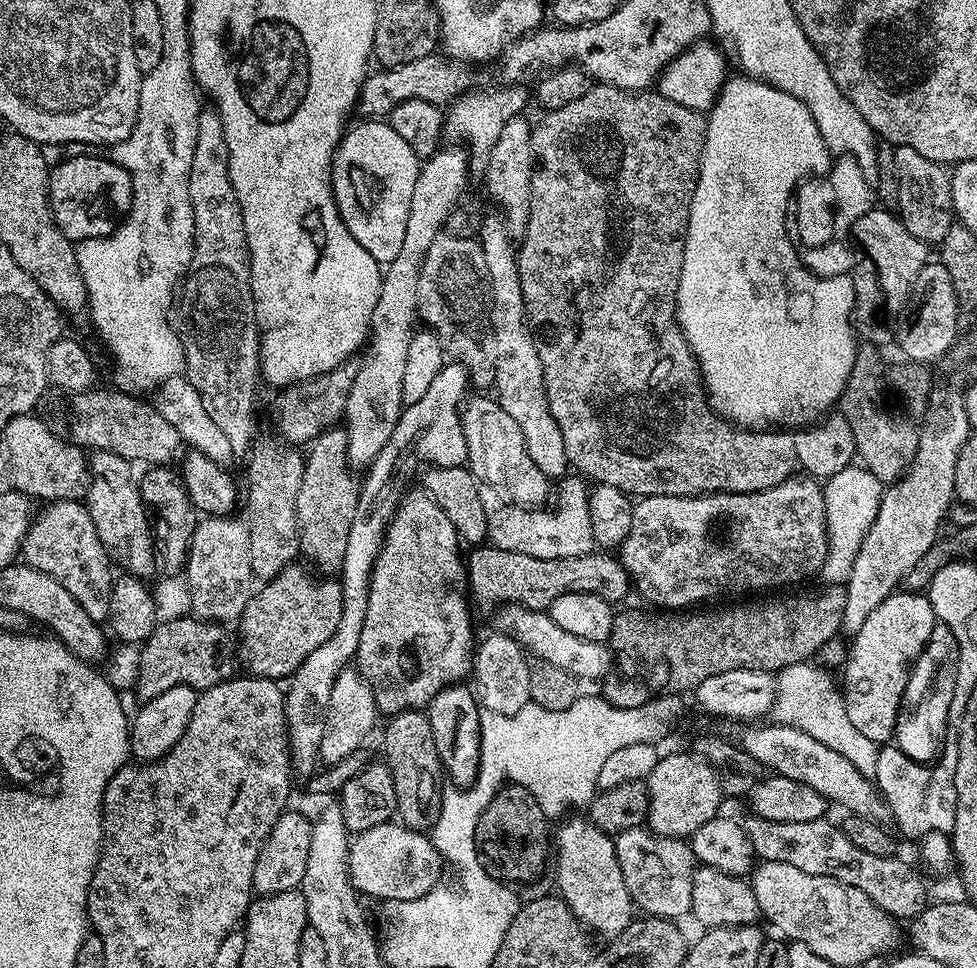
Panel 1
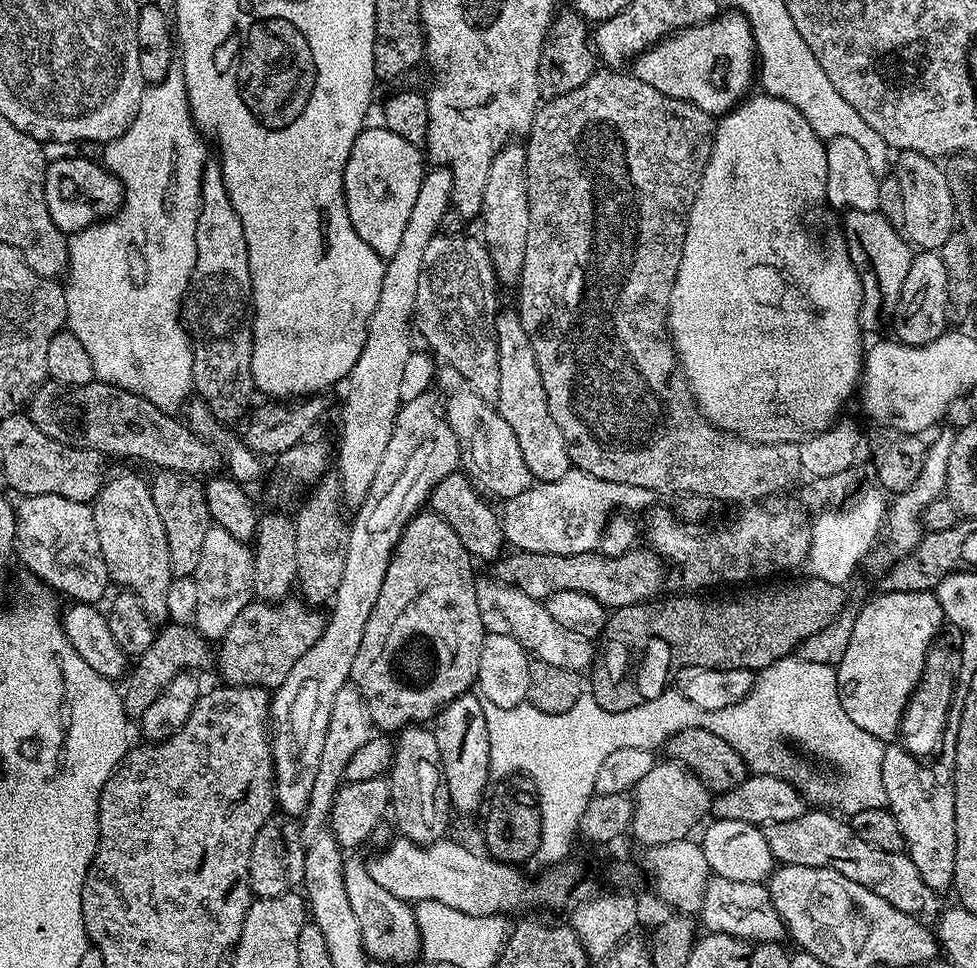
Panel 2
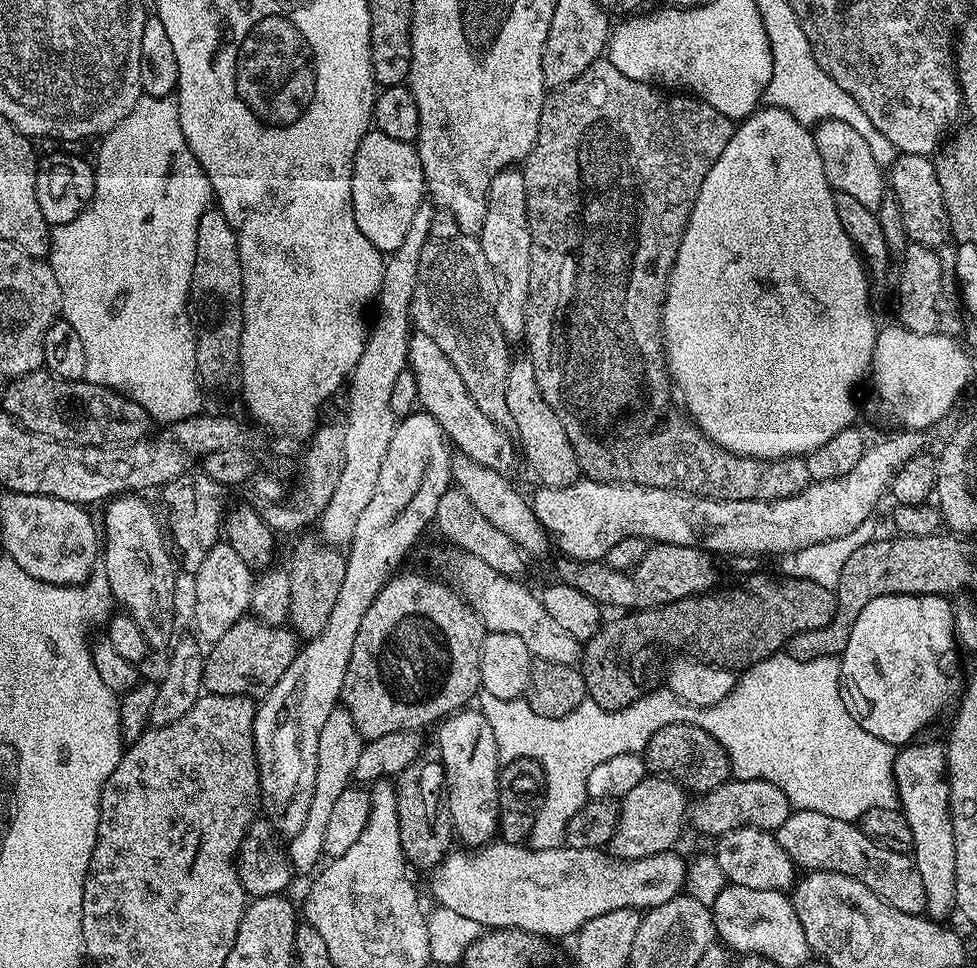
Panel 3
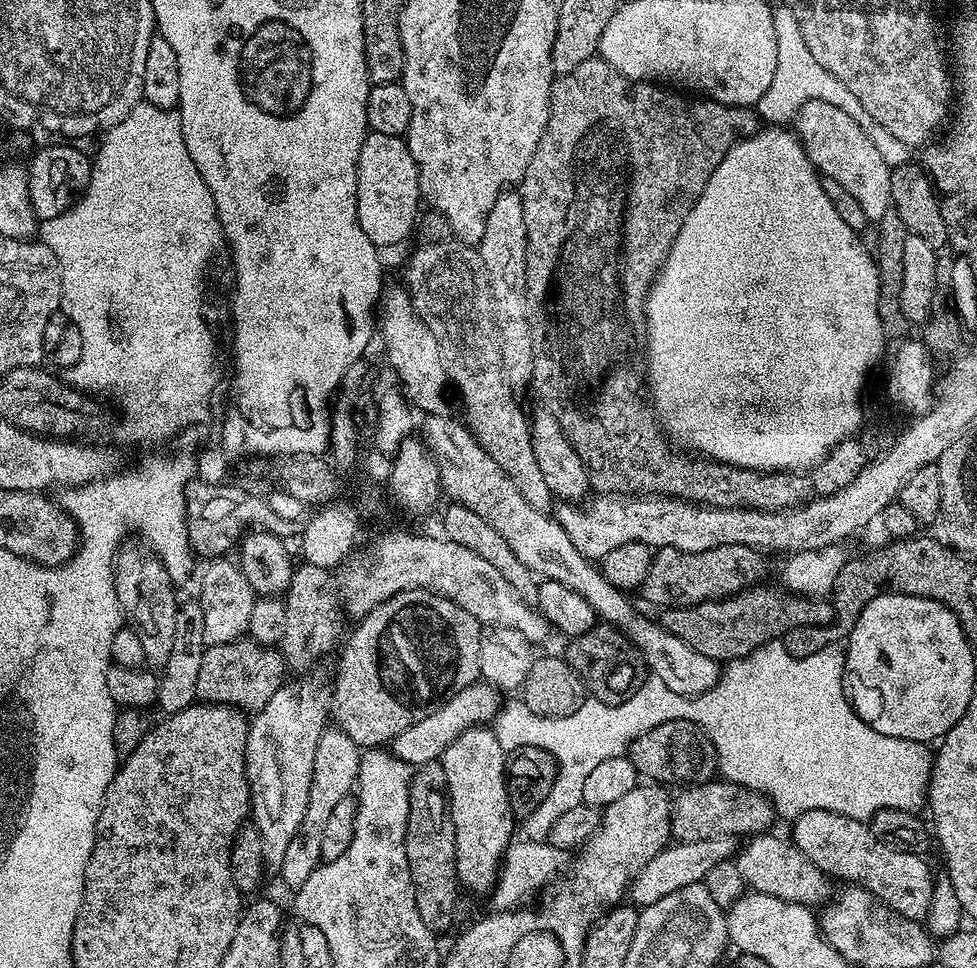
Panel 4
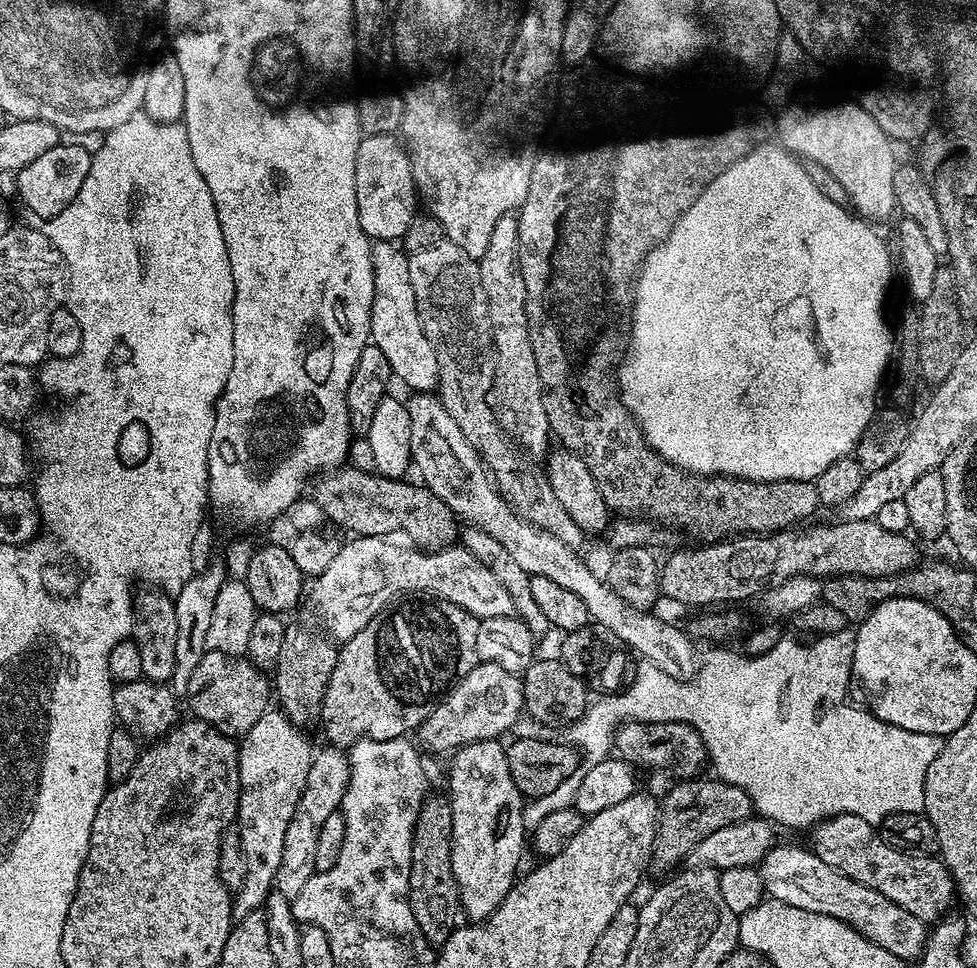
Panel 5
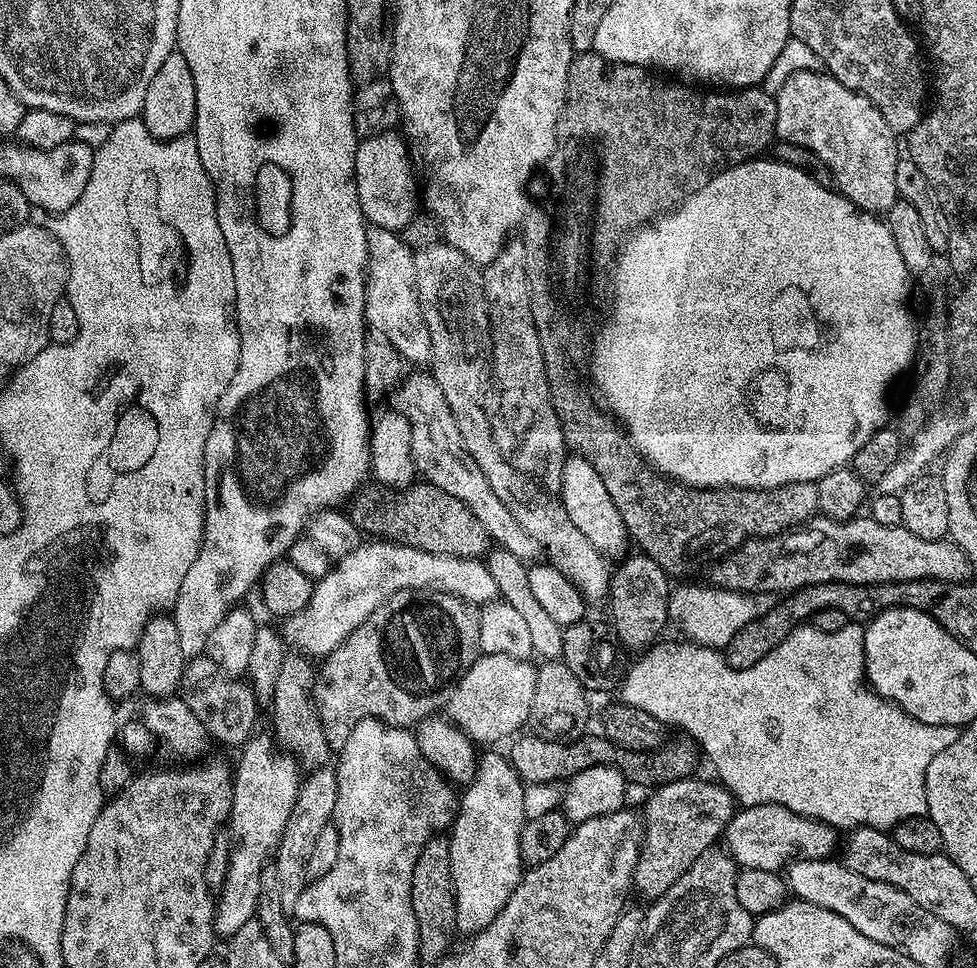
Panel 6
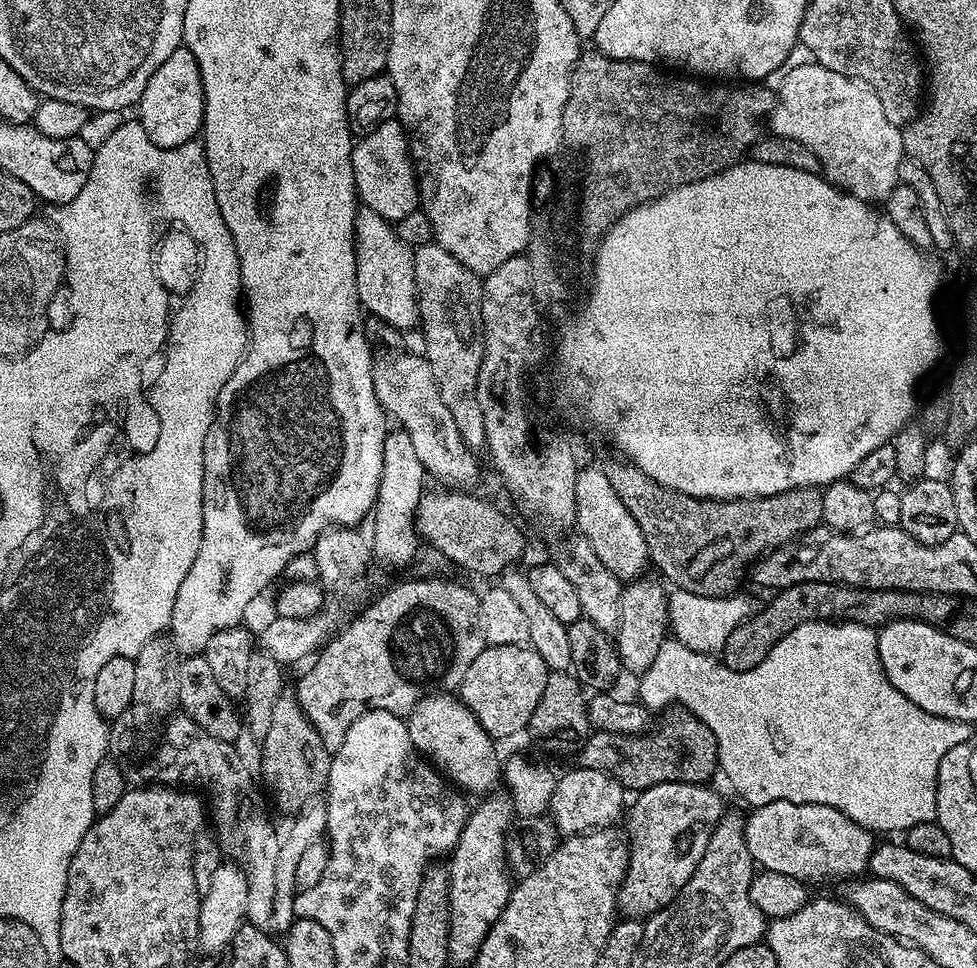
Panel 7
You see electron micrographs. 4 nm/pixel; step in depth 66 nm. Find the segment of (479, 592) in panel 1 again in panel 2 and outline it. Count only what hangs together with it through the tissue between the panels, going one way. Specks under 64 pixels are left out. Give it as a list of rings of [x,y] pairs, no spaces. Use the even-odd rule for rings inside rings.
[[[637,546],[625,556],[604,556],[599,550],[586,554],[538,554],[512,550],[501,555],[494,567],[495,579],[514,585],[535,600],[547,601],[548,596],[558,590],[578,590],[590,594],[590,598],[608,610],[645,603],[659,597],[664,588],[665,565],[646,546]]]

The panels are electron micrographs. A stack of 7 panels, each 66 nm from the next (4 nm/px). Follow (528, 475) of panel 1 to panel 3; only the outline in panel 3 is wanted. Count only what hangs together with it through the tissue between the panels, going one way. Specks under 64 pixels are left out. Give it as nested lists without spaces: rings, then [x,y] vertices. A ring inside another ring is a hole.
[[[416,330],[408,337],[408,363],[407,367],[411,369],[412,374],[417,382],[417,401],[419,407],[423,411],[431,414],[438,422],[438,426],[442,426],[445,436],[448,437],[451,445],[468,460],[472,460],[475,464],[486,466],[490,470],[503,474],[510,473],[512,468],[512,448],[514,452],[514,444],[501,425],[495,424],[490,418],[486,418],[486,414],[482,414],[482,410],[478,410],[478,402],[474,402],[474,398],[470,398],[470,390],[466,390],[466,382],[462,382],[462,374],[458,374],[458,370],[454,370],[454,362],[450,362],[450,358],[446,358],[446,354],[442,354],[442,350],[438,350],[438,345],[434,343],[434,338],[430,338],[425,332]]]

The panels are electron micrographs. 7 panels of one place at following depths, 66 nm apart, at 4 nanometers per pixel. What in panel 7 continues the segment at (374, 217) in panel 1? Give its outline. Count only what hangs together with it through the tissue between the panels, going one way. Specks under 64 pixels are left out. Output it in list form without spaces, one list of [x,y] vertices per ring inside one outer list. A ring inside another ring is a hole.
[[[399,119],[382,122],[370,134],[359,137],[352,150],[352,169],[359,203],[374,210],[384,220],[395,222],[417,211],[420,189],[408,143],[408,135]]]

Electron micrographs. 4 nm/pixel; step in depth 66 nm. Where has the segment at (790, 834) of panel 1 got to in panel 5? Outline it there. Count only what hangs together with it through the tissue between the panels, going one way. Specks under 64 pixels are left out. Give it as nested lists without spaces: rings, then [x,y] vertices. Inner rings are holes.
[[[854,814],[821,820],[811,829],[810,835],[811,852],[822,858],[822,862],[840,871],[846,878],[884,894],[902,910],[910,910],[914,918],[935,922],[949,915],[952,896],[954,900],[952,873],[935,855],[922,856],[919,852],[903,852],[890,846],[874,825]]]

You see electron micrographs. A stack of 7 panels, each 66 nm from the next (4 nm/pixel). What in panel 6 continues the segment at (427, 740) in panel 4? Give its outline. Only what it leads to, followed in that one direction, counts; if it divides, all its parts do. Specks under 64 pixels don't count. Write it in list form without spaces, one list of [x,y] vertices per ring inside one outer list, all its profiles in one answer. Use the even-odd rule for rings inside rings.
[[[502,654],[477,655],[476,661],[466,670],[461,680],[457,680],[451,696],[446,701],[446,716],[460,731],[477,745],[492,746],[495,740],[507,741],[515,737],[520,727],[529,723],[530,706],[534,703],[537,665],[531,659],[515,660]]]

